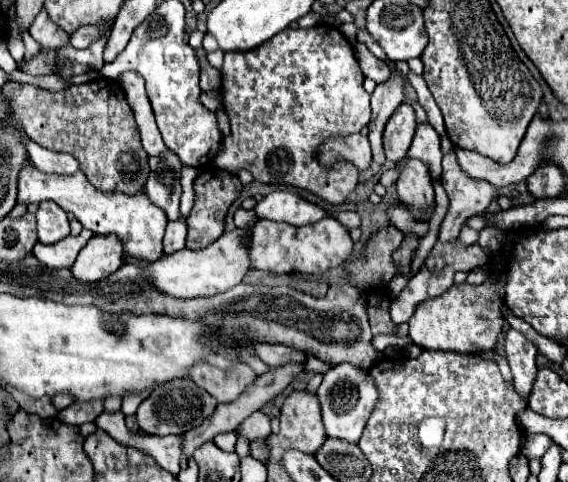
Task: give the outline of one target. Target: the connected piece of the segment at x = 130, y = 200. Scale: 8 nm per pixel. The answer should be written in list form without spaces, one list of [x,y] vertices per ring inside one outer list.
[[[27,158],[27,162],[23,164],[21,172],[19,172],[19,196],[17,202],[19,204],[41,204],[45,200],[53,200],[57,202],[65,212],[71,212],[87,230],[93,230],[95,234],[107,236],[107,234],[115,234],[119,236],[125,256],[137,258],[137,260],[145,260],[145,262],[153,262],[163,254],[163,234],[165,234],[165,226],[167,226],[167,216],[165,212],[161,212],[161,208],[157,208],[155,204],[149,202],[145,192],[139,192],[135,196],[127,196],[127,194],[103,194],[99,190],[95,190],[83,172],[77,172],[73,176],[61,176],[61,174],[45,174],[39,168],[35,168],[35,164],[31,162],[31,158]]]

